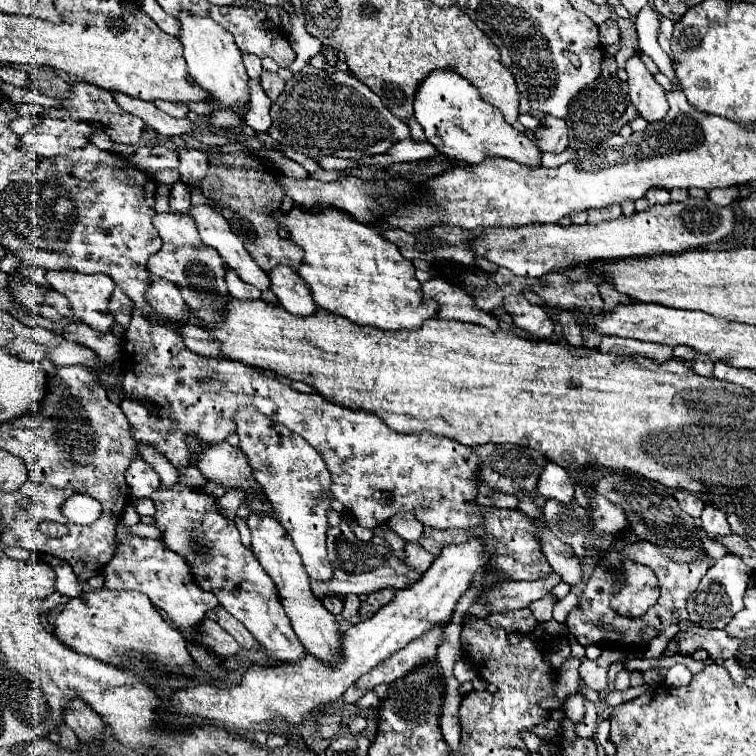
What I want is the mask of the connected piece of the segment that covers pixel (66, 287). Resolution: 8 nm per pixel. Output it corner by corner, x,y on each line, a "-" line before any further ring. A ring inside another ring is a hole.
72,270
46,272
46,280
54,290
64,294
76,318
94,328
100,334
110,332
114,316
108,310
108,300
114,290
114,282
106,274
80,274

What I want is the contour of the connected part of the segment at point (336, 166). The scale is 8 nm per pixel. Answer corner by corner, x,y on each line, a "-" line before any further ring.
324,156
324,158
318,158
316,162
324,170
350,170
356,166
352,160
344,160
344,158
336,158
336,156

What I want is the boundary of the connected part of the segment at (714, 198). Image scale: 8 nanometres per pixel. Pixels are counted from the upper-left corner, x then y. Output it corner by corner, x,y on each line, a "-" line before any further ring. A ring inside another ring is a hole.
726,188
726,190
710,190
708,192
708,200
718,204
718,206
728,206
730,202
734,202
738,198
738,190
736,188

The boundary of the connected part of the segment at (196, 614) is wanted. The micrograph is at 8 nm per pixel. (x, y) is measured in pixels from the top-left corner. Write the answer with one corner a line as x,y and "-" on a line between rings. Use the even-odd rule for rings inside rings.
118,524
116,536
122,542
120,542
116,554
112,556
112,560
102,568
106,588
144,592
156,608
166,610
170,620
184,634
194,632
194,628
204,620
206,612
220,606
212,592
206,592
196,586
196,582
190,576
190,568
188,568
186,560
180,556
174,556
174,552
168,552
168,548
162,544
162,540
128,536
122,524

